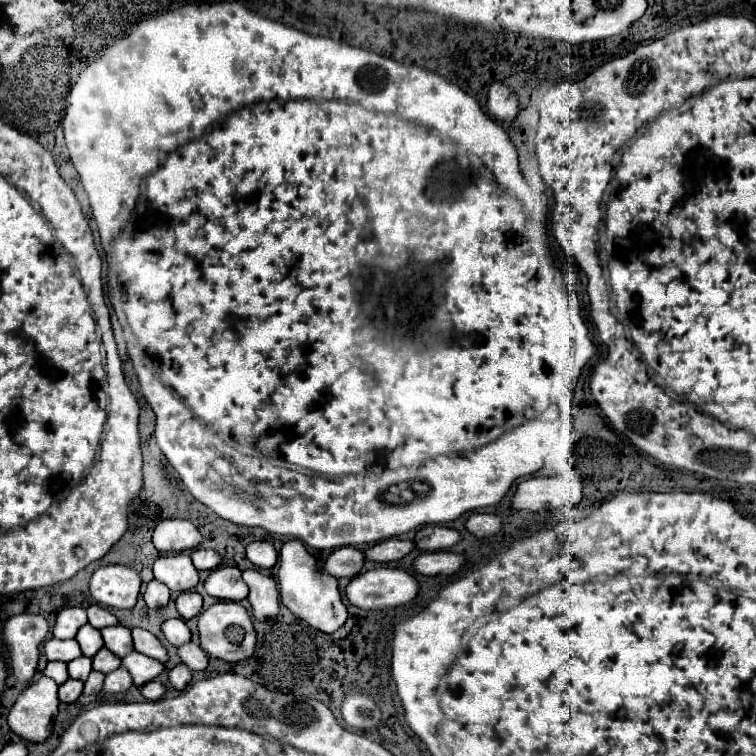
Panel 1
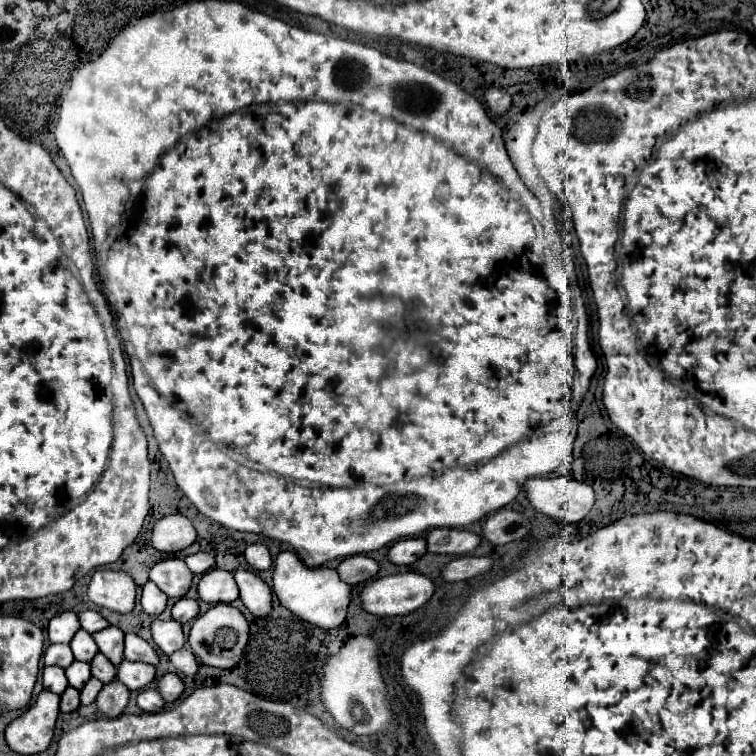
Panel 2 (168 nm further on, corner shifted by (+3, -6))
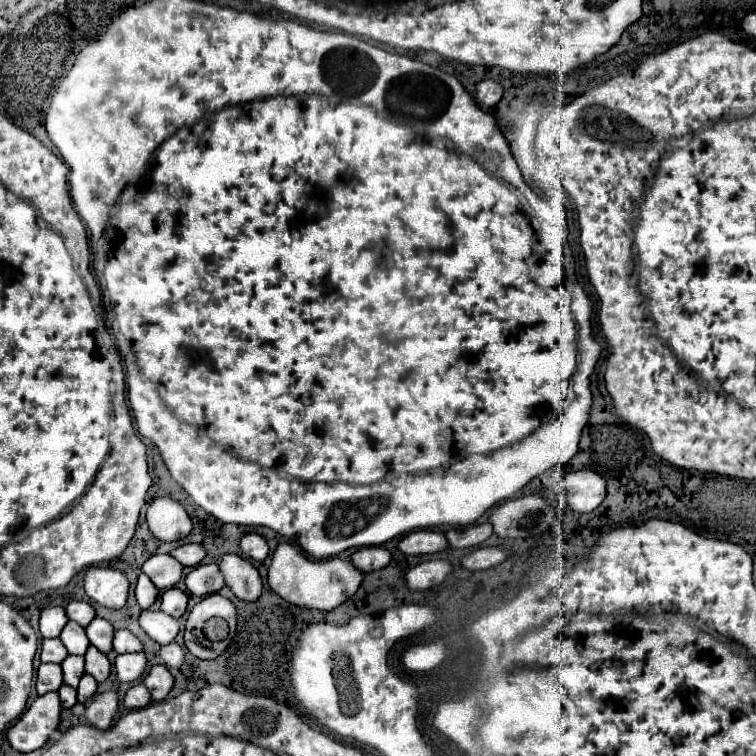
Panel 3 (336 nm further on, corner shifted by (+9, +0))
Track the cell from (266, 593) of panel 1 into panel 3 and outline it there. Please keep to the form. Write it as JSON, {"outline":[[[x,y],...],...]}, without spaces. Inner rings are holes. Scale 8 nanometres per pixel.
{"outline":[[[224,555],[220,561],[220,571],[226,579],[226,585],[240,601],[256,601],[260,597],[262,579],[250,561],[238,555]]]}

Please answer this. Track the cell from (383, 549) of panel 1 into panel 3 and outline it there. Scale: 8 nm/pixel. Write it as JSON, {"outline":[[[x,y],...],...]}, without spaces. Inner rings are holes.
{"outline":[[[412,531],[408,535],[404,535],[398,545],[396,545],[404,555],[424,555],[424,553],[438,553],[444,551],[446,545],[446,537],[444,533],[438,531]]]}

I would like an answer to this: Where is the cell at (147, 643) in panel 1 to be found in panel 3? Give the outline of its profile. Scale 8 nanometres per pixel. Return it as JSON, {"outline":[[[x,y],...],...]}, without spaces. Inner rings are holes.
{"outline":[[[118,629],[116,635],[114,635],[114,651],[116,653],[140,653],[142,651],[142,643],[128,629]]]}

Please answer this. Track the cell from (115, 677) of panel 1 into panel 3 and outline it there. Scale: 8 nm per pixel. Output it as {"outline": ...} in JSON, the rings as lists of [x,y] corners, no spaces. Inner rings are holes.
{"outline":[[[104,691],[104,693],[96,693],[92,697],[84,715],[90,721],[90,725],[94,725],[98,729],[108,729],[114,721],[116,711],[118,711],[116,691]]]}

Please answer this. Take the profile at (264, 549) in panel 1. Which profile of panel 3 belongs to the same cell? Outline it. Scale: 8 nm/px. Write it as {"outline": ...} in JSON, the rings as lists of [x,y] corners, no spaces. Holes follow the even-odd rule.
{"outline":[[[248,533],[242,537],[240,541],[240,549],[246,557],[254,559],[254,561],[264,561],[268,557],[268,545],[264,541],[262,535],[256,535],[256,533]]]}

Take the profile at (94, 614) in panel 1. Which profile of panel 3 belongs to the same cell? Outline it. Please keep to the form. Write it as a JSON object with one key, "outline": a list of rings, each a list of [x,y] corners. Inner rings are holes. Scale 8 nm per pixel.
{"outline":[[[72,601],[66,605],[66,615],[76,621],[78,625],[86,627],[94,617],[96,617],[96,611],[92,609],[90,603],[84,603],[84,601]]]}

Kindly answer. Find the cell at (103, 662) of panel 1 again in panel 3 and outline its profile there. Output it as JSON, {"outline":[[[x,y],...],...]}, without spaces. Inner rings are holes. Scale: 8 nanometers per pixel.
{"outline":[[[92,645],[88,647],[86,655],[86,673],[90,673],[98,683],[102,683],[108,675],[110,675],[110,661],[104,653],[100,653],[98,649],[94,649]]]}

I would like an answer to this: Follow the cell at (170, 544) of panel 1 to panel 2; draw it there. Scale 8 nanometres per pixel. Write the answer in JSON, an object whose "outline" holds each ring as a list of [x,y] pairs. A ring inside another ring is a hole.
{"outline":[[[180,513],[164,515],[152,529],[152,545],[164,553],[176,553],[196,541],[196,529],[188,517]]]}

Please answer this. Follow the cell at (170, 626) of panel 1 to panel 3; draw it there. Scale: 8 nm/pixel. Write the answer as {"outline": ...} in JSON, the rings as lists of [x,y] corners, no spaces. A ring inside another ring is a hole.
{"outline":[[[142,611],[140,615],[140,627],[160,645],[172,643],[178,635],[180,623],[178,619],[162,613],[162,611]]]}

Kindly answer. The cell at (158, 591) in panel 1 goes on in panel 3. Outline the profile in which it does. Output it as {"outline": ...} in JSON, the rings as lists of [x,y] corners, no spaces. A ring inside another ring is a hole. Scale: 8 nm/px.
{"outline":[[[140,573],[138,583],[136,583],[136,599],[138,599],[138,605],[142,609],[150,609],[150,605],[156,601],[156,597],[158,597],[158,589],[154,587],[154,583],[144,573]]]}

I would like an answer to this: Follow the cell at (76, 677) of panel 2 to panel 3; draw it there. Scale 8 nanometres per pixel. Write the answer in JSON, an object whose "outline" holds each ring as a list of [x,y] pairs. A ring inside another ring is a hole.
{"outline":[[[68,655],[62,661],[62,669],[64,669],[64,683],[70,685],[70,687],[76,687],[80,677],[84,675],[84,657]]]}

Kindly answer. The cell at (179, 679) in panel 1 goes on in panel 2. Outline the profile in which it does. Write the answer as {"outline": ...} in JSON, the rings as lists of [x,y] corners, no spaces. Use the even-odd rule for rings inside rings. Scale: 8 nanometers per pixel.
{"outline":[[[166,673],[158,679],[158,691],[166,703],[174,703],[182,695],[184,683],[176,673]]]}

